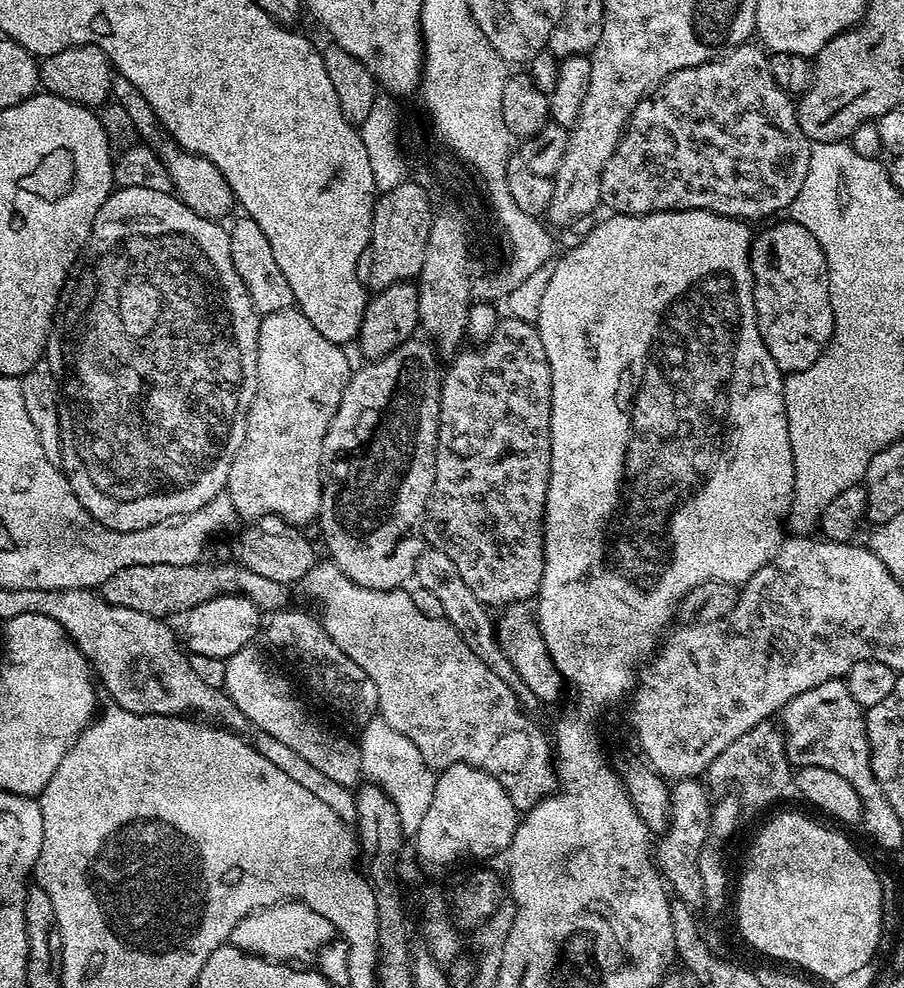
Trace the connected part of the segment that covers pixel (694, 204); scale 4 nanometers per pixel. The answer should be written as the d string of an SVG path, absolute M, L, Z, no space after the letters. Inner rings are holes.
M759 43L740 44L702 66L678 70L660 87L653 88L648 95L642 97L636 109L630 114L624 135L621 136L614 154L610 154L610 162L606 162L602 170L601 205L622 216L645 216L651 212L670 212L677 208L705 208L708 212L730 216L733 220L741 222L753 222L752 220L760 220L763 216L772 216L783 208L784 211L791 209L794 198L798 198L798 190L802 190L802 182L806 182L806 170L810 170L810 150L813 141L808 140L806 134L802 132L802 126L798 126L793 97L783 92L778 82L774 82L768 58L769 53Z

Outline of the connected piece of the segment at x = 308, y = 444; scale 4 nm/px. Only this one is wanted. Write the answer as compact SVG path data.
M293 306L286 310L278 310L277 312L267 313L260 320L260 329L258 330L258 366L256 367L256 393L252 399L252 404L248 408L248 417L246 418L246 434L242 446L238 450L238 454L234 458L234 462L230 466L230 474L228 475L228 486L226 495L232 503L232 511L237 517L240 516L244 522L256 522L259 516L281 516L281 521L287 522L292 526L304 526L300 524L308 524L317 519L320 515L320 500L324 496L324 485L326 476L320 473L322 469L322 461L324 458L324 439L328 433L330 422L334 418L334 414L338 410L338 406L342 402L342 394L348 385L350 375L350 367L348 368L348 356L343 347L334 342L330 342L326 338L322 338L322 334L318 334L318 330L314 330L314 322L310 322L310 318L306 318L306 314L300 312L299 307Z

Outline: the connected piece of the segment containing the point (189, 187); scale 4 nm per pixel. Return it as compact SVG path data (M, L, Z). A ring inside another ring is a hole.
M119 74L113 75L112 96L115 103L121 104L126 110L126 114L130 114L130 122L134 122L137 137L141 141L155 146L157 155L160 156L161 162L164 163L170 174L172 192L176 199L182 201L190 210L194 210L194 214L204 216L207 220L223 221L225 219L223 216L231 208L235 209L237 202L236 195L232 193L226 178L222 178L218 168L206 158L180 148L176 145L176 141L171 138L164 138L161 144L158 143L160 136L162 137L160 121L157 120L154 110L150 110L146 98L142 98L142 94L138 94L138 86L134 86L130 82L130 78Z

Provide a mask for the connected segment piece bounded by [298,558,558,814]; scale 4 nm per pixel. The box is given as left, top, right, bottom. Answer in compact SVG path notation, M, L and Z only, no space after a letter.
M327 558L321 559L300 579L298 588L301 588L310 599L320 603L318 616L323 623L326 634L330 634L330 638L334 638L338 647L350 658L354 658L354 662L358 662L358 666L362 666L364 673L374 682L374 686L378 690L379 715L386 722L390 722L390 726L394 726L394 730L406 734L406 738L410 738L410 742L414 742L414 746L418 746L418 754L422 754L422 758L433 770L443 770L451 764L470 764L475 768L482 769L483 772L490 774L500 783L502 790L506 790L506 794L510 794L510 802L514 802L516 811L520 814L530 811L539 800L544 799L545 796L551 796L553 792L557 791L558 777L554 767L554 748L549 737L547 740L543 730L523 712L525 709L510 686L502 678L498 678L493 670L486 666L486 662L482 662L481 658L474 656L474 651L470 650L459 631L450 621L426 618L426 614L420 613L418 606L414 606L411 591L404 588L370 590L366 586L358 586L354 582L350 582L350 578L346 578L346 574L342 574L338 570L338 566Z

